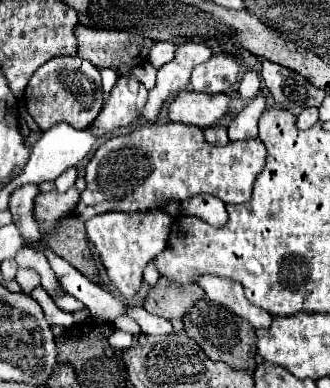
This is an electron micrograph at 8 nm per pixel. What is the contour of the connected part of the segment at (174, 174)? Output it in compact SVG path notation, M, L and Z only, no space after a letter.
M183 123L143 125L139 129L129 131L127 135L117 135L117 137L107 139L97 149L97 153L85 167L87 187L81 193L81 199L79 199L77 207L73 209L73 213L77 219L89 221L95 215L103 215L107 211L125 211L125 213L147 211L147 209L157 209L167 199L185 201L199 193L215 195L223 203L245 203L251 199L253 183L265 167L265 155L267 155L267 151L265 151L265 145L261 143L261 139L231 141L225 147L215 147L215 145L209 145L203 137L203 131L193 125L189 125L189 127L185 127Z

